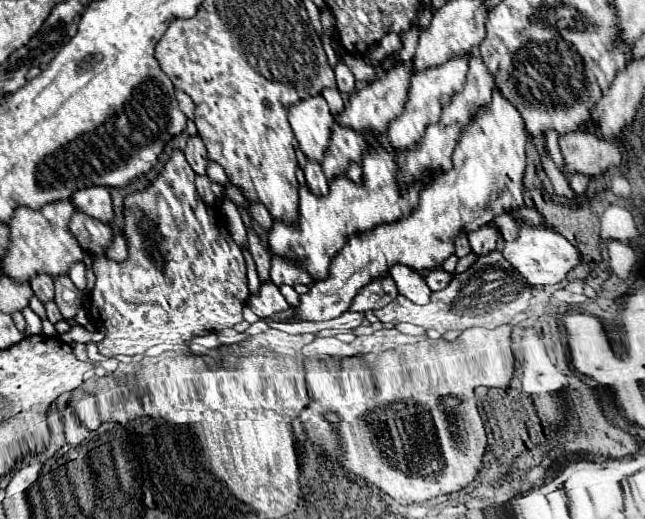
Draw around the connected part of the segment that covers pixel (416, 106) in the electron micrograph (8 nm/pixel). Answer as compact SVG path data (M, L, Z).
M470 53L462 55L462 57L454 57L454 59L448 59L446 63L438 65L438 67L428 67L426 71L418 71L414 77L412 77L412 87L408 91L408 103L406 103L406 109L404 113L394 119L386 133L382 137L370 137L368 135L368 145L374 145L374 143L382 143L386 147L392 147L396 151L402 151L402 149L414 149L416 143L422 139L426 127L430 123L438 123L440 115L442 115L442 107L444 103L450 103L452 95L456 95L458 91L462 91L464 83L466 83L466 71L468 71L468 63L470 63Z

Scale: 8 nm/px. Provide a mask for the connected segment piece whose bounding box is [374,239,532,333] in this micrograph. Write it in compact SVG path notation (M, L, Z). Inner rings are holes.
M504 239L498 241L496 249L490 251L490 255L480 255L472 267L464 273L456 273L452 281L442 289L434 291L432 299L428 305L416 305L404 295L398 295L394 301L390 301L386 307L376 309L374 315L382 323L414 323L424 329L436 329L438 333L446 333L450 329L454 331L466 331L470 327L486 327L494 329L502 323L510 323L518 313L528 309L530 297L532 297L532 287L506 263L502 255Z

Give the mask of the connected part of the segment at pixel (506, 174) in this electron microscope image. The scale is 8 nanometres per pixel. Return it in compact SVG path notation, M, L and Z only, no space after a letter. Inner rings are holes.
M494 91L492 101L470 119L470 123L464 127L462 137L454 149L452 157L454 165L450 171L444 171L434 177L428 189L422 189L420 193L420 205L414 209L406 219L400 219L398 223L382 223L374 227L374 231L364 231L362 235L352 235L346 247L334 257L330 265L330 275L324 281L316 281L310 285L310 291L302 295L298 309L298 321L326 321L340 317L346 313L358 295L362 287L366 287L372 279L382 277L388 273L388 269L396 263L404 263L416 271L422 269L436 269L454 255L454 239L458 233L470 233L478 229L480 225L494 219L494 215L502 215L510 211L512 207L522 207L522 175L524 175L524 161L526 161L526 131L524 121L516 107L508 103L500 91Z

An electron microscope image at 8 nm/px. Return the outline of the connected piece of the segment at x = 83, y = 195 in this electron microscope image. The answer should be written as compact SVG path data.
M88 187L80 189L72 195L72 203L78 211L88 213L94 219L100 219L104 223L114 221L114 209L112 209L112 197L108 187Z

